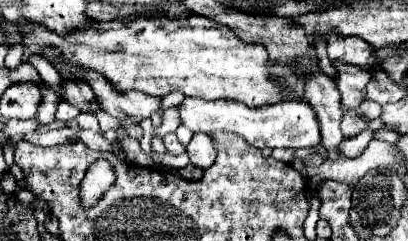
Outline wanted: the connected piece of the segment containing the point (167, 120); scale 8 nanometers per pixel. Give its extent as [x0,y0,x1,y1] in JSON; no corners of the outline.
[156,106,182,136]

